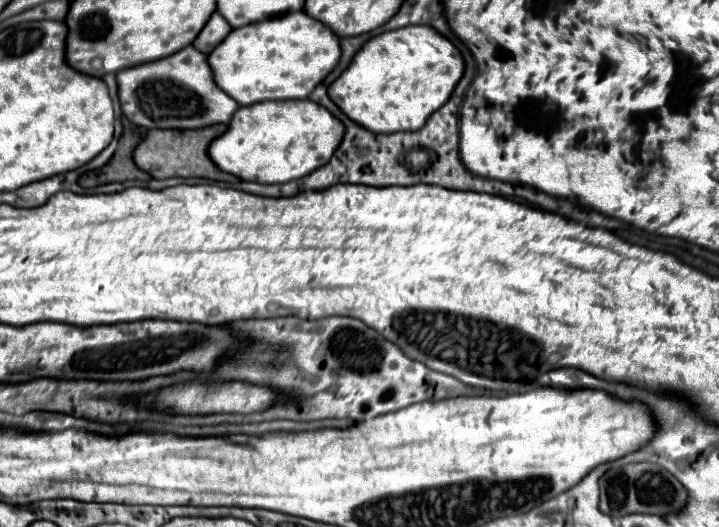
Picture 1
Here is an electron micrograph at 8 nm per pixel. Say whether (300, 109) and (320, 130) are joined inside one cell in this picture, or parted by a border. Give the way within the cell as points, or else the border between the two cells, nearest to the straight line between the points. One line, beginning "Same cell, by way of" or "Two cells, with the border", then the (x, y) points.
Same cell, by way of (298, 125)

